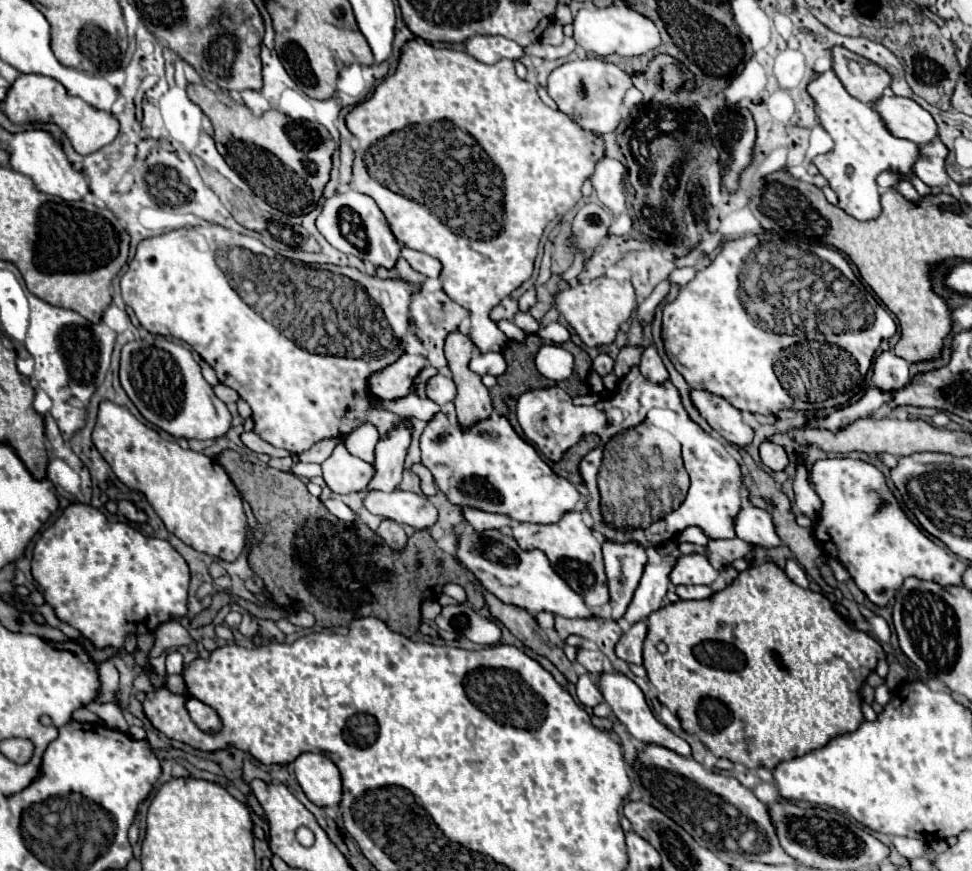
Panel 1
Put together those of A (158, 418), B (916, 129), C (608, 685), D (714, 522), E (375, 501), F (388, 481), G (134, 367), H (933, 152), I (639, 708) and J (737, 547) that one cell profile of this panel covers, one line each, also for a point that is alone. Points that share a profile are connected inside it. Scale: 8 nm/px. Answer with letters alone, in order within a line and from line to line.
A G
B
C I
D
E
F
H
J

